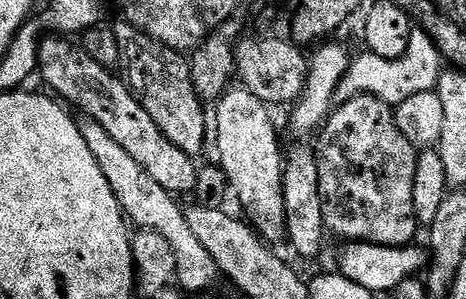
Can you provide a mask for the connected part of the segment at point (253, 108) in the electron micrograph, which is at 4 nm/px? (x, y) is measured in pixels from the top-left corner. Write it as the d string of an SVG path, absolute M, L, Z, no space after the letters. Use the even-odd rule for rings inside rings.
M245 88L227 89L226 93L218 99L216 109L218 115L213 115L212 126L218 129L218 158L224 173L230 181L230 189L242 201L246 209L245 217L252 223L254 229L267 243L275 244L287 237L286 235L286 208L282 195L282 171L284 169L284 150L278 147L278 134L274 131L274 122L270 119L271 111L267 103L261 102L252 96Z

